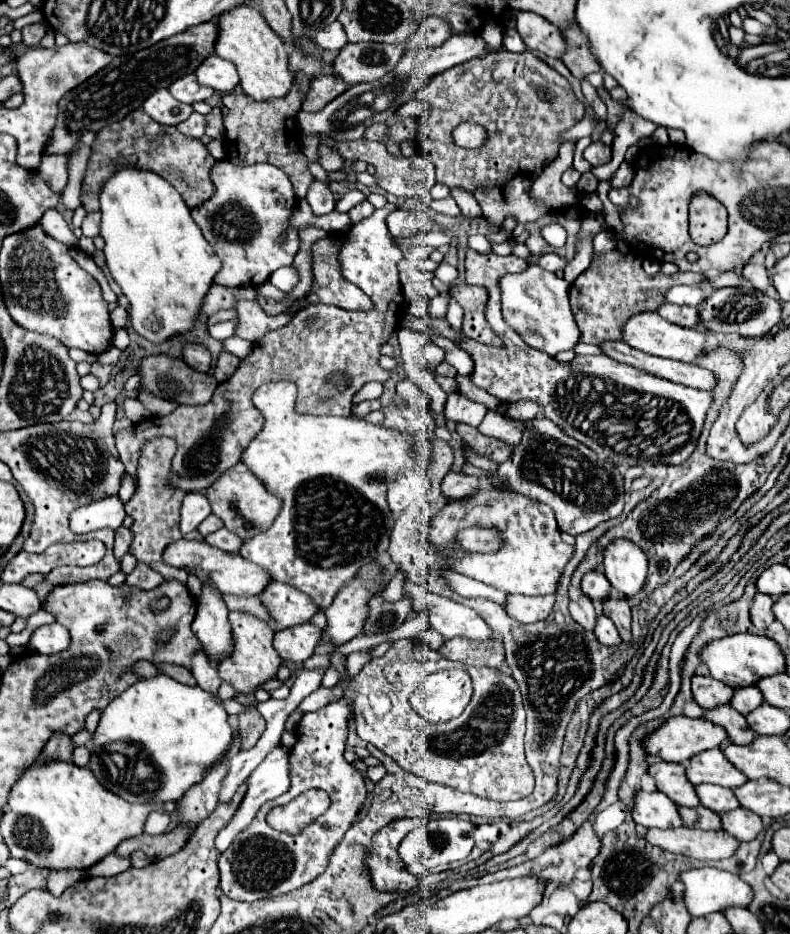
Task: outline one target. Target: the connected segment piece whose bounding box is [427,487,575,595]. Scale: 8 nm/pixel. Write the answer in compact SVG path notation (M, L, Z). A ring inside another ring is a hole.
M479 489L473 497L457 503L449 503L441 513L437 513L431 521L429 541L441 547L443 551L455 553L455 571L477 581L483 581L495 589L505 593L521 593L521 595L553 595L557 591L559 579L565 571L565 565L575 553L573 545L561 541L561 533L553 511L547 505L533 503L527 497L521 497L515 491L501 491L501 489ZM469 527L495 527L501 531L505 545L493 553L469 553L465 549L453 549L453 539L457 531Z

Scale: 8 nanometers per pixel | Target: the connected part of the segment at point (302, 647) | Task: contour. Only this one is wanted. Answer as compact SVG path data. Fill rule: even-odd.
M313 623L297 625L275 633L275 649L289 663L303 663L321 641L321 631Z

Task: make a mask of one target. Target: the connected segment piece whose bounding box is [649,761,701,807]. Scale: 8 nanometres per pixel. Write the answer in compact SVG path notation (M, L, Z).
M657 761L649 767L649 775L657 781L657 789L663 791L679 807L699 807L701 801L695 787L685 777L685 767L681 763Z

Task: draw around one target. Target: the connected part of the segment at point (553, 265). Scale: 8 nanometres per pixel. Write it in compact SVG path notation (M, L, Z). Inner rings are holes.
M549 253L549 255L543 255L541 259L539 259L539 265L543 267L543 269L547 269L547 271L559 271L559 269L565 269L567 267L567 259L565 257L561 257L561 255L557 255L557 253Z

